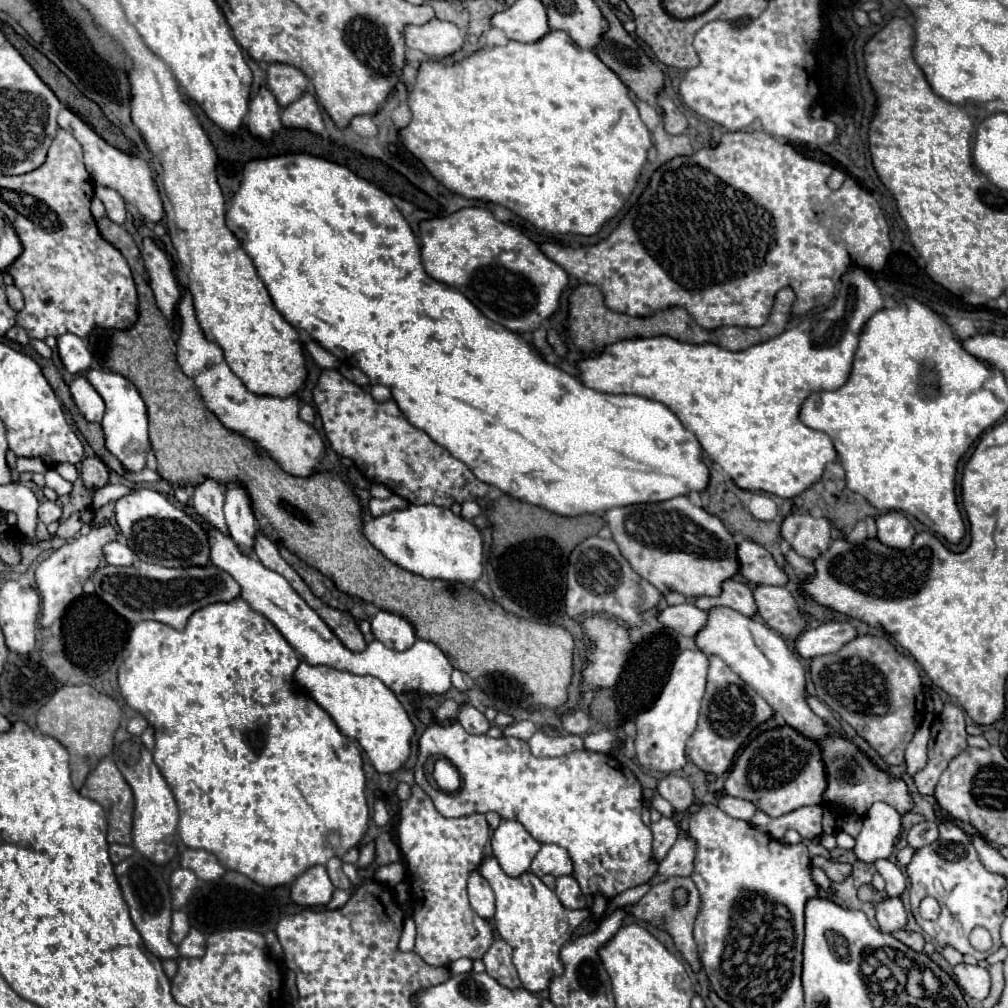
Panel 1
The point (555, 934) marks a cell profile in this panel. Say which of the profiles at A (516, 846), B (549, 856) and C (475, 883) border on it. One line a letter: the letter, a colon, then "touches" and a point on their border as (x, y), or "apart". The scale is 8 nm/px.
A: touches (505, 871)
B: touches (535, 874)
C: touches (491, 889)

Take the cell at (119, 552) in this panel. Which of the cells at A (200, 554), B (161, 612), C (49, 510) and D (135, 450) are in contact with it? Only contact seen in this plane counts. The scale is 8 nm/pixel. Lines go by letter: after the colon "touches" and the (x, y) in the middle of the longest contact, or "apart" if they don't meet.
A: touches (129, 547)
B: touches (120, 565)
C: apart
D: apart

